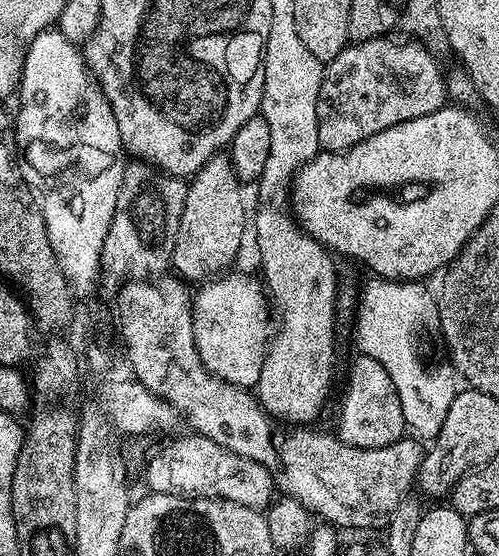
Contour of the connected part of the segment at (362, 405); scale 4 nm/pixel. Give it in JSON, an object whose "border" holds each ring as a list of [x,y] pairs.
{"border":[[[369,356],[357,357],[347,369],[347,386],[344,387],[343,398],[339,401],[337,436],[349,447],[389,447],[405,437],[405,424],[397,391],[394,390],[393,382],[382,363]]]}

